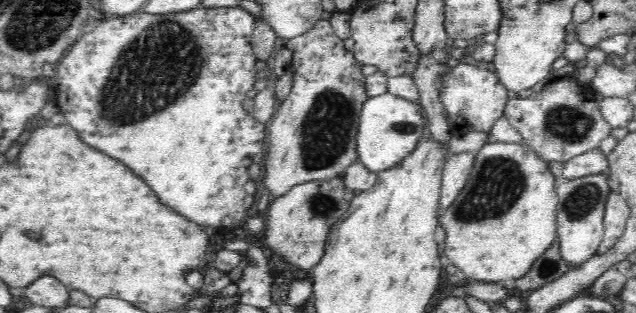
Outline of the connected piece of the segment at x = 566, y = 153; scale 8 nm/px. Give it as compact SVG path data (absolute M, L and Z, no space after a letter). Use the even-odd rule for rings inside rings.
M565 76L538 86L532 92L507 99L502 115L522 136L522 141L546 162L568 162L588 150L600 148L612 127L603 118L596 101L592 80L582 83L574 76Z

